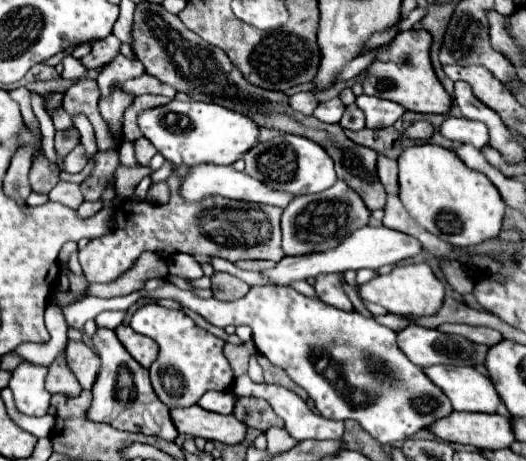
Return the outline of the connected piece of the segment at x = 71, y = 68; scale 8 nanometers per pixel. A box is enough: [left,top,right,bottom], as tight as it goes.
[63,56,87,80]

